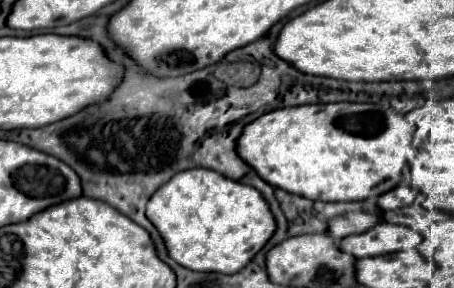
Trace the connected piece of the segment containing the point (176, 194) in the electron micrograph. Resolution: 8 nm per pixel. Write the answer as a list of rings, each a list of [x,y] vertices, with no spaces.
[[[184,170],[174,174],[148,200],[146,218],[160,232],[168,256],[194,272],[240,272],[276,230],[274,216],[262,194],[214,170]]]

